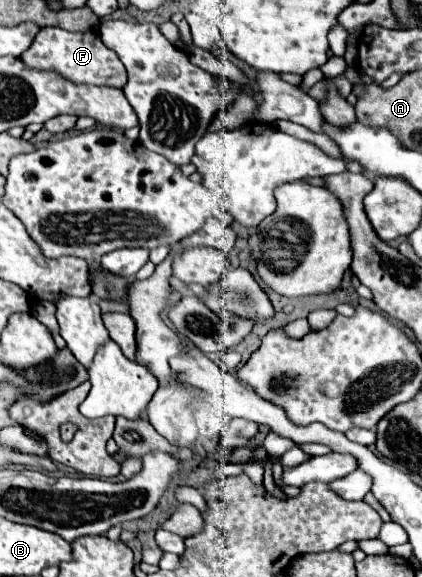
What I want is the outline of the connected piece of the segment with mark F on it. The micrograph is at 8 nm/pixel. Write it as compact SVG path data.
M44 28L42 34L34 40L34 46L22 54L22 60L30 68L40 70L54 70L66 76L68 80L76 84L96 84L96 86L114 86L124 88L126 86L126 68L120 62L120 58L104 46L98 32L68 32L62 28Z

